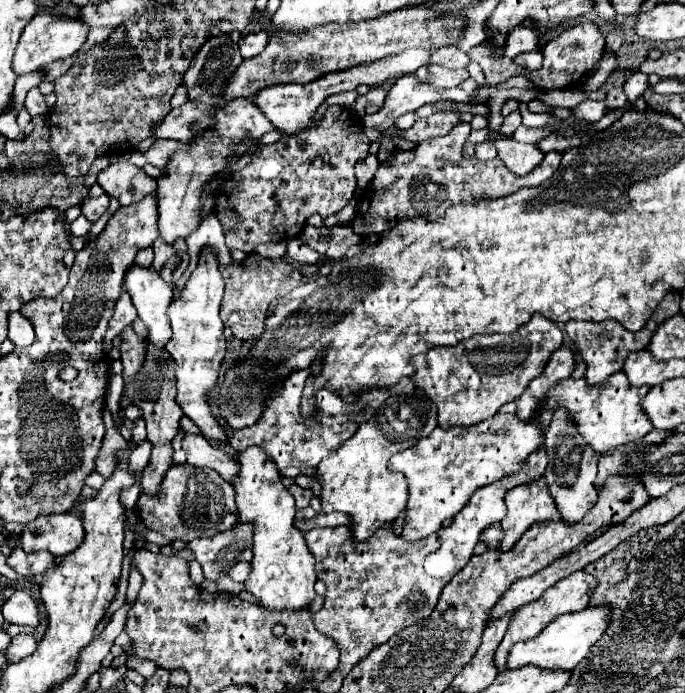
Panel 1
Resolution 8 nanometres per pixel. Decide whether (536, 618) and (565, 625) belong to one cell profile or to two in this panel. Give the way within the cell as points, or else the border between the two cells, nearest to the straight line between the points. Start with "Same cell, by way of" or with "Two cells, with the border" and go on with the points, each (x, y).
Two cells, with the border (511, 649), (517, 642), (533, 639), (545, 626), (549, 625), (549, 622), (552, 622), (559, 616), (581, 612), (581, 610), (586, 610), (590, 607)

